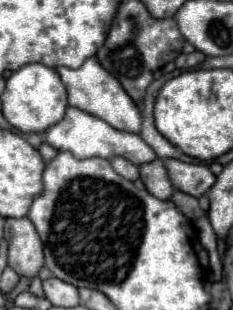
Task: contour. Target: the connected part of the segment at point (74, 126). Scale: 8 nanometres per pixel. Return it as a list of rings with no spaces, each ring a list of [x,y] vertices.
[[[67,107],[65,117],[45,131],[43,141],[49,143],[57,151],[73,153],[79,159],[87,159],[87,157],[103,157],[103,159],[125,157],[125,159],[133,161],[135,165],[141,165],[141,163],[153,161],[157,157],[155,151],[151,147],[147,147],[147,143],[137,133],[117,131],[111,125],[107,125],[103,119],[99,119],[91,113],[85,113],[81,109],[75,109],[75,107]]]

